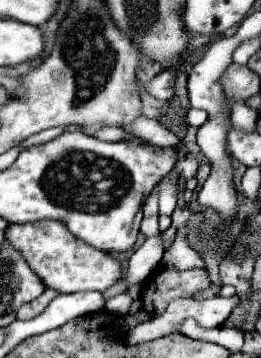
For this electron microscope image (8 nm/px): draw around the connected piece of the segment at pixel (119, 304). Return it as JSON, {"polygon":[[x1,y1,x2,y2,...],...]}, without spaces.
{"polygon":[[124,292,124,294,114,296,112,300,108,300,108,302,106,302,106,310,112,312,112,314,116,314,116,316,126,316,132,302,134,302,134,300,128,296,128,292]]}

